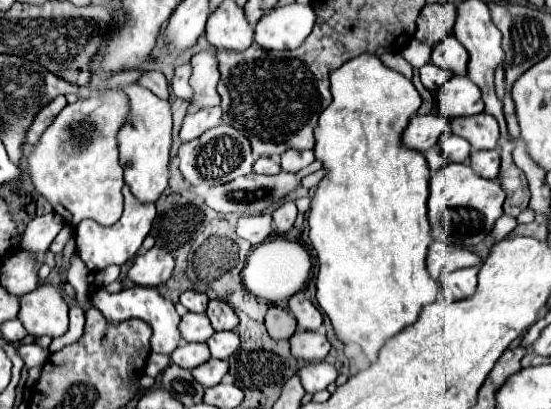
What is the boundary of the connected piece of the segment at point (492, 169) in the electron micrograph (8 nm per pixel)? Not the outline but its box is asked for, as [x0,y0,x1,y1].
[470,149,500,179]

